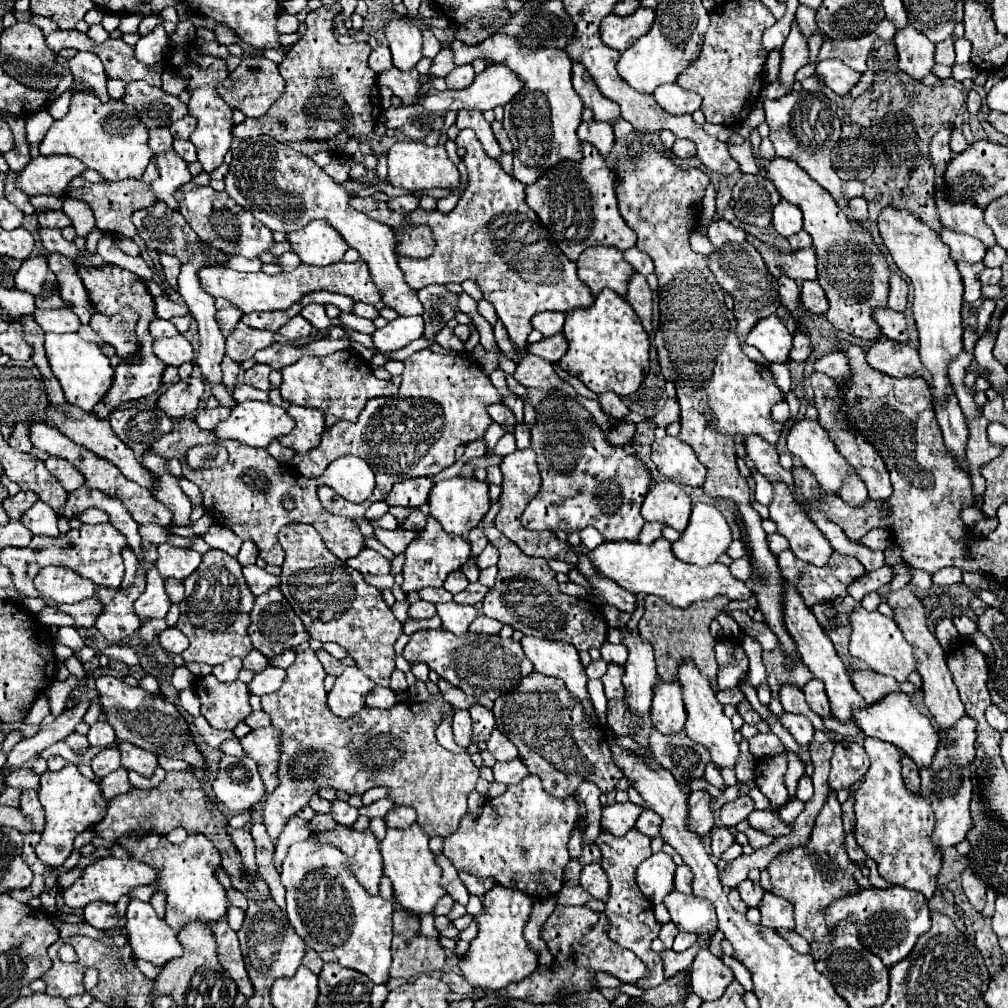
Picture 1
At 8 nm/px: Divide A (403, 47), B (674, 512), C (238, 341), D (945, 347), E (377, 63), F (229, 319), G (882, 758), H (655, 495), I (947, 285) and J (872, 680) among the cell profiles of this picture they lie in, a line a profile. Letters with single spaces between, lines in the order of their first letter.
A
B H
C
D I
E
F
G
J

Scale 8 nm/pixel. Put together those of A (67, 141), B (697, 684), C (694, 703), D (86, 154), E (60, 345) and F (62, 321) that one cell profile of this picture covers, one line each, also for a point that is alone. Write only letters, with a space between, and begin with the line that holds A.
A D
B C
E
F

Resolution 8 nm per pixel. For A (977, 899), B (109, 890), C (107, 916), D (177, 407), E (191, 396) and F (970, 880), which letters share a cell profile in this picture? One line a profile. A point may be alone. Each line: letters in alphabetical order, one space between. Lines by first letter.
A F
B
C
D E

